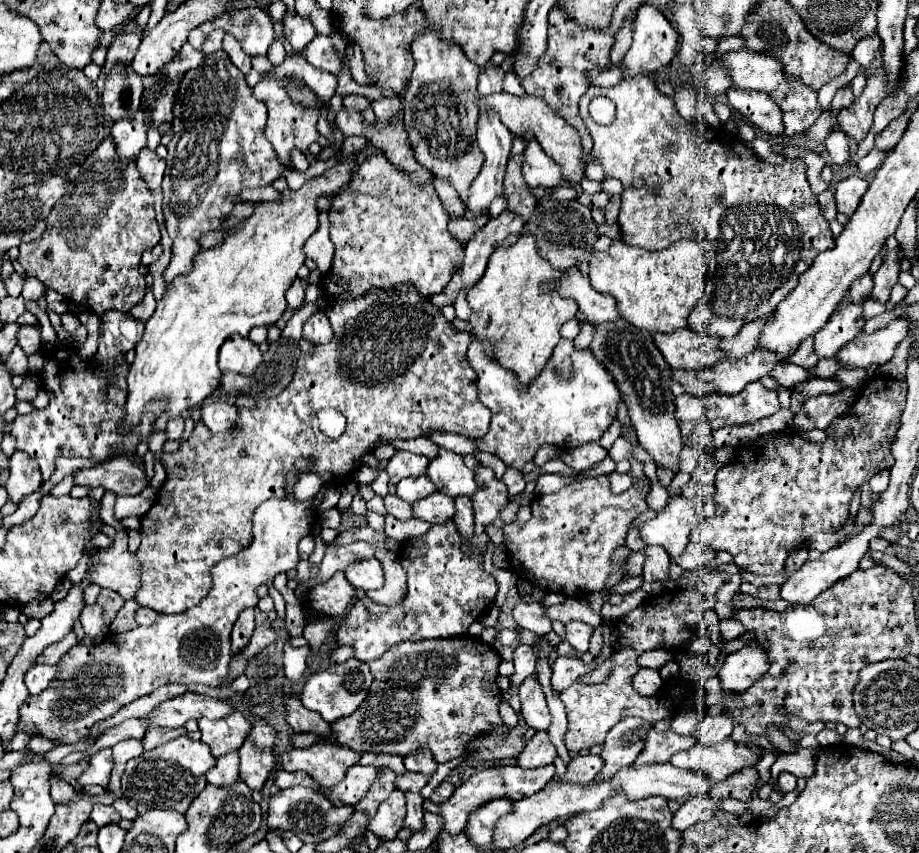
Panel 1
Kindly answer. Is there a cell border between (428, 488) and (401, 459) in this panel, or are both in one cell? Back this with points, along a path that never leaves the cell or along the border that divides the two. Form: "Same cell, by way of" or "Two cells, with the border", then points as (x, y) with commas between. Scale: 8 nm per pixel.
Two cells, with the border (396, 485), (400, 480), (402, 480), (402, 478), (407, 478), (408, 476), (427, 475)

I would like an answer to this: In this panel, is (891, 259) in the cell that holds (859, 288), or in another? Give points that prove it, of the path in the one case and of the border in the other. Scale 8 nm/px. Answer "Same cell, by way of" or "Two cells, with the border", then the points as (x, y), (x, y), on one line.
Two cells, with the border (864, 300), (864, 298), (868, 296), (868, 294), (870, 294), (870, 292), (872, 291), (873, 275)

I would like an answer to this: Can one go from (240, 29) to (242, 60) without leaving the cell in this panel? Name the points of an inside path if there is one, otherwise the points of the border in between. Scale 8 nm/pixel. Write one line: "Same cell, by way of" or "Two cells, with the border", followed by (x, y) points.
Two cells, with the border (225, 33), (232, 34), (242, 45), (244, 52), (251, 57)

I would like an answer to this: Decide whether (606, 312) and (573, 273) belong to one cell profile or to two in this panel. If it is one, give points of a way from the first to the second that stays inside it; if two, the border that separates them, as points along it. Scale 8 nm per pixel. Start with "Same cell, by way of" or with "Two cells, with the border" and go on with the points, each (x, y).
Same cell, by way of (592, 310)

